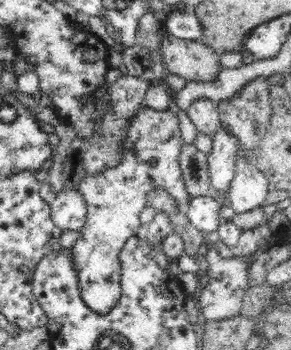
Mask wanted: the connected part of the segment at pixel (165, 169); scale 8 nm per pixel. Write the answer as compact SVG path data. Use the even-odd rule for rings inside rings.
M143 105L134 118L124 138L124 159L115 168L87 177L78 186L87 205L87 218L79 237L69 248L71 265L77 273L81 301L102 316L111 312L120 299L122 266L119 255L127 239L135 237L142 229L139 214L146 206L146 196L153 189L161 188L175 199L176 210L192 200L182 182L178 161L184 140L175 109L155 111Z

